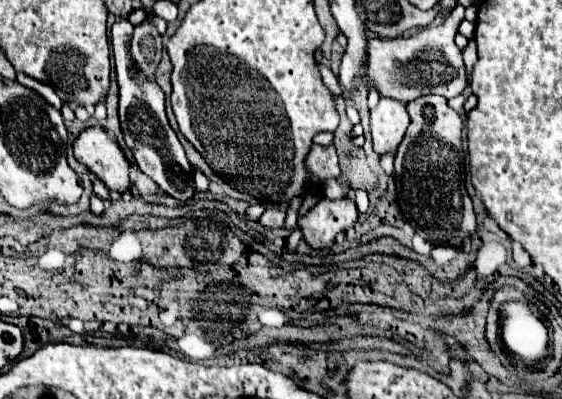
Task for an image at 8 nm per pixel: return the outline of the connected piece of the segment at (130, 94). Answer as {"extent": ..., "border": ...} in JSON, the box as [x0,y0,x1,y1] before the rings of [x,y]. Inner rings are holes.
{"extent":[111,19,195,203],"border":[[[117,19],[111,27],[111,45],[113,45],[113,57],[117,69],[117,83],[119,83],[119,121],[121,121],[123,139],[131,149],[139,169],[147,177],[151,177],[167,195],[175,197],[181,203],[187,203],[195,195],[193,169],[187,161],[187,155],[175,131],[167,121],[165,95],[161,87],[151,81],[139,81],[135,75],[135,67],[129,55],[131,33],[133,33],[133,25],[127,19]]]}

